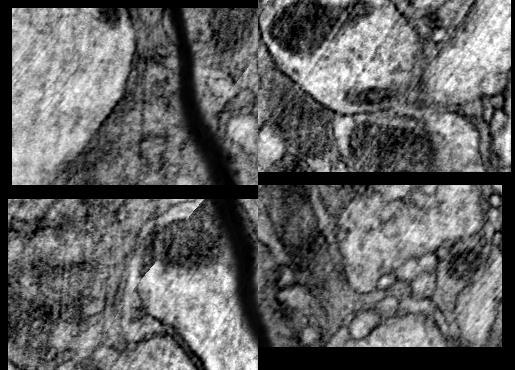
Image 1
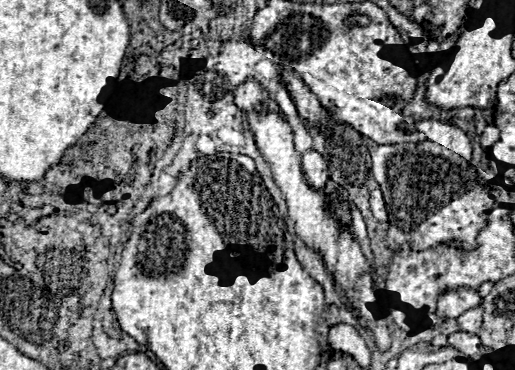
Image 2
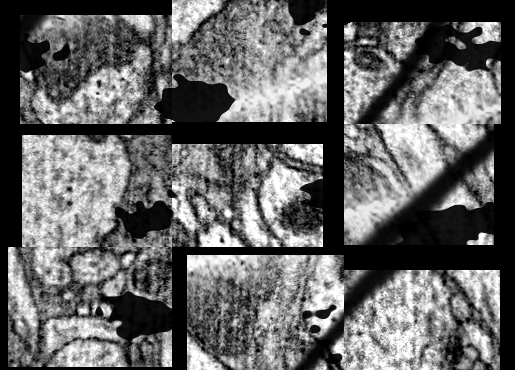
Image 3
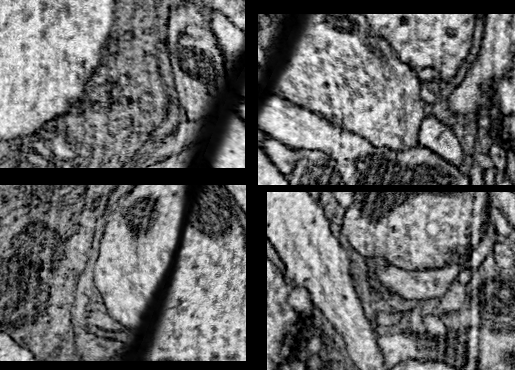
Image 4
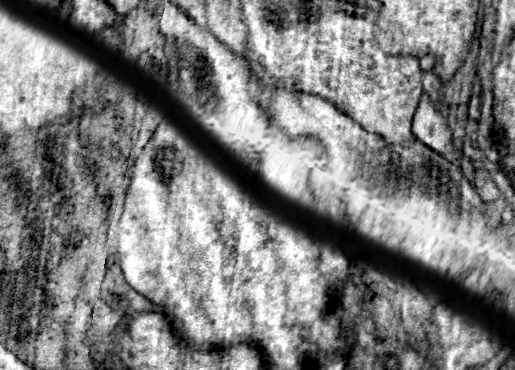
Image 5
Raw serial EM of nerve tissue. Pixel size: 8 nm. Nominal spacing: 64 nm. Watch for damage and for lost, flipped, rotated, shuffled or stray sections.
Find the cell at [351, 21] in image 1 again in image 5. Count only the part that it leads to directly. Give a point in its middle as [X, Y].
[320, 47]

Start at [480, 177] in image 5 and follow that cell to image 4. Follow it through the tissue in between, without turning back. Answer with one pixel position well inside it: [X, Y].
[502, 198]

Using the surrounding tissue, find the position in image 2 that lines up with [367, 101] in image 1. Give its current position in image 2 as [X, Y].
[404, 131]

